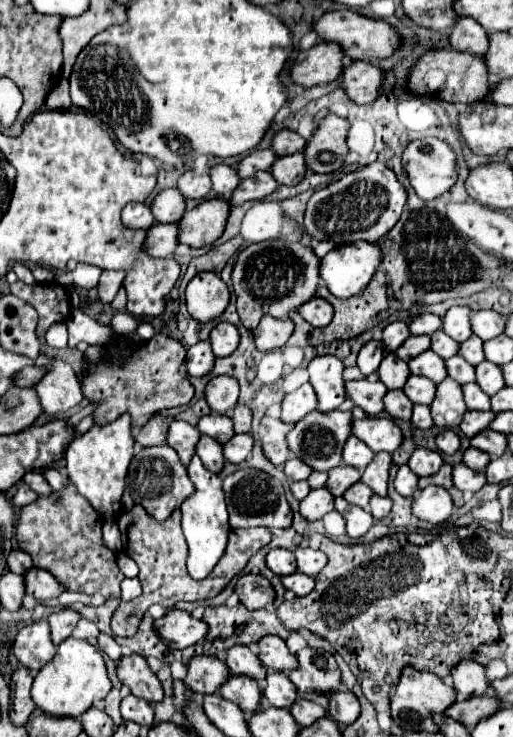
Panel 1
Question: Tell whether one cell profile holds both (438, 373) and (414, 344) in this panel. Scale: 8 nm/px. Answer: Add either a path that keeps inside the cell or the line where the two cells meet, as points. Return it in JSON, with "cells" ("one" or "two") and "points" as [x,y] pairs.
{"cells":"two","points":[[407,362],[413,359],[413,357],[416,357],[417,355],[423,353],[423,351],[430,350]]}

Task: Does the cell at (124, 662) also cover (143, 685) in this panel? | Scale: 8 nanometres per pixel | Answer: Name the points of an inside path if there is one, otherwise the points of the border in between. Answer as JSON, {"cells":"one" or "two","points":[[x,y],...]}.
{"cells":"one","points":[[138,688]]}

